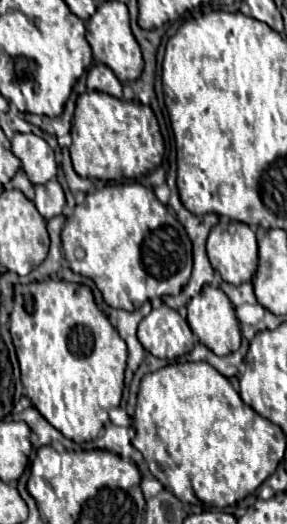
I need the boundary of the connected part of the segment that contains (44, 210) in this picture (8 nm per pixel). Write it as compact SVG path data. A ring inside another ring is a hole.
M54 179L54 181L48 181L46 185L38 185L36 187L36 197L34 197L34 205L38 209L38 213L50 221L52 217L58 217L64 209L64 191L60 187L60 183Z

